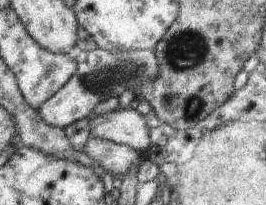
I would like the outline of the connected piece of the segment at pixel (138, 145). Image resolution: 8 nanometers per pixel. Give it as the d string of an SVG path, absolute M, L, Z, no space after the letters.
M134 105L94 115L88 121L88 125L90 135L95 138L127 145L136 150L139 155L145 152L150 141L146 119Z

